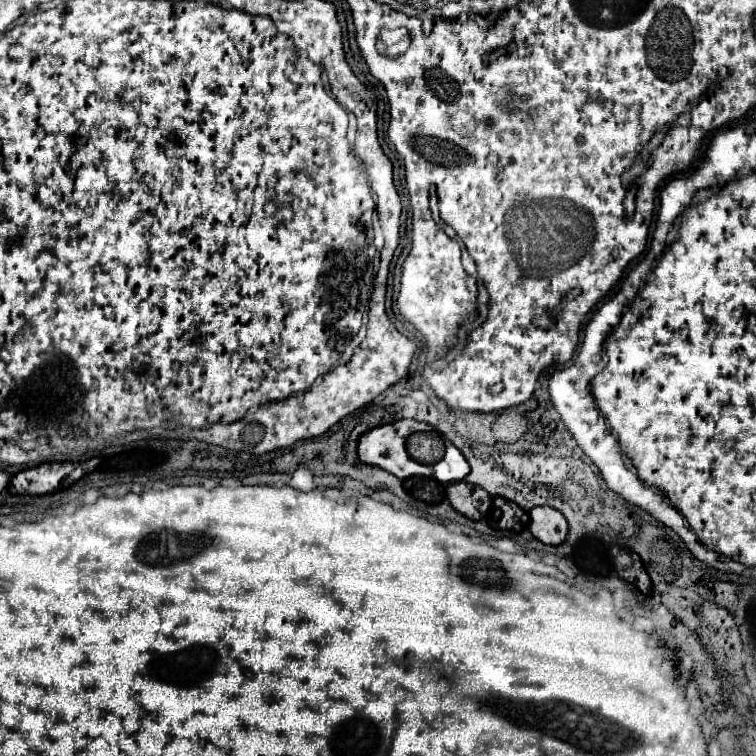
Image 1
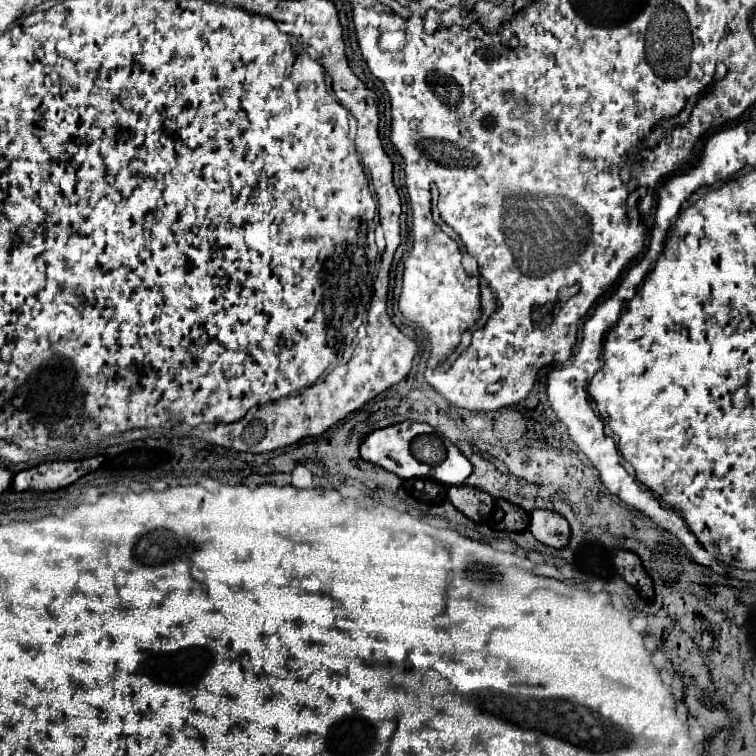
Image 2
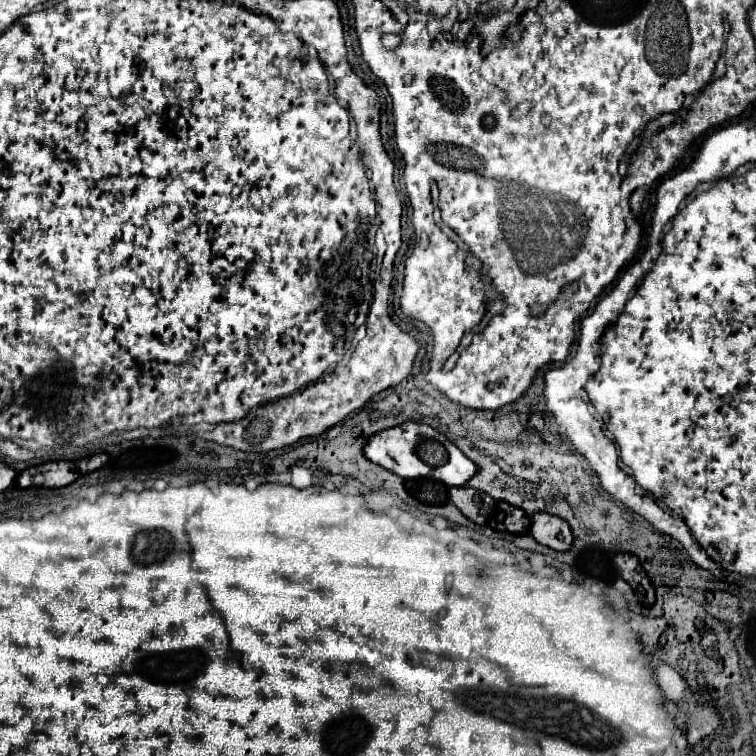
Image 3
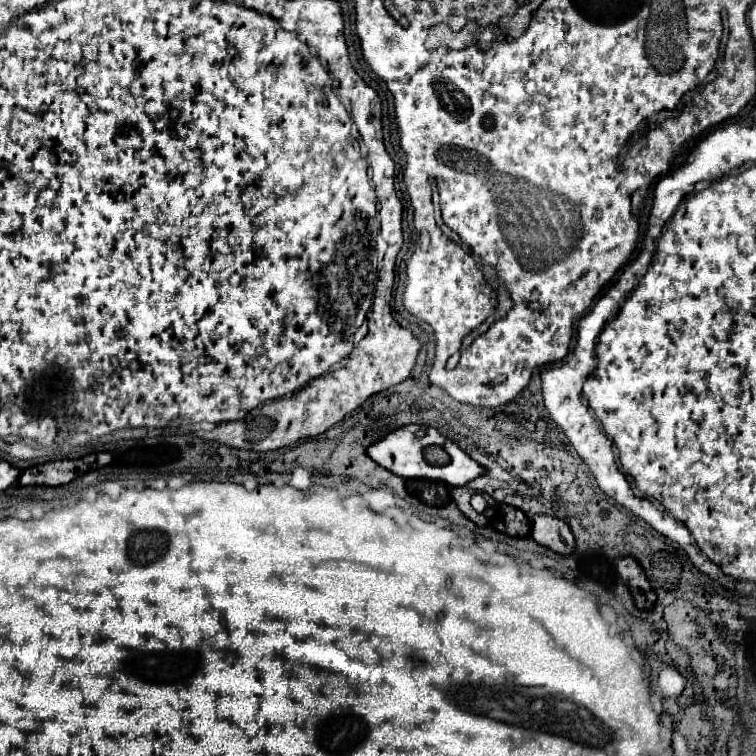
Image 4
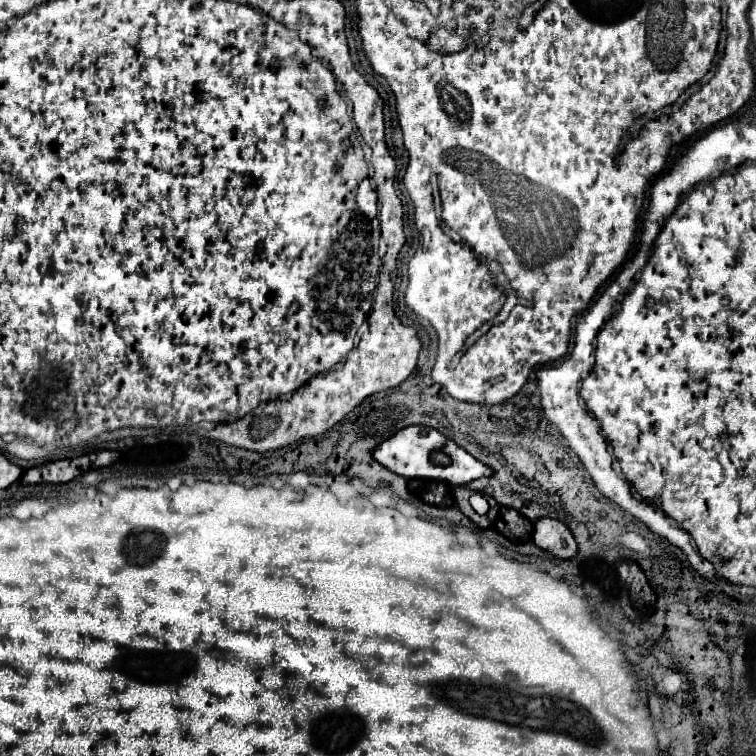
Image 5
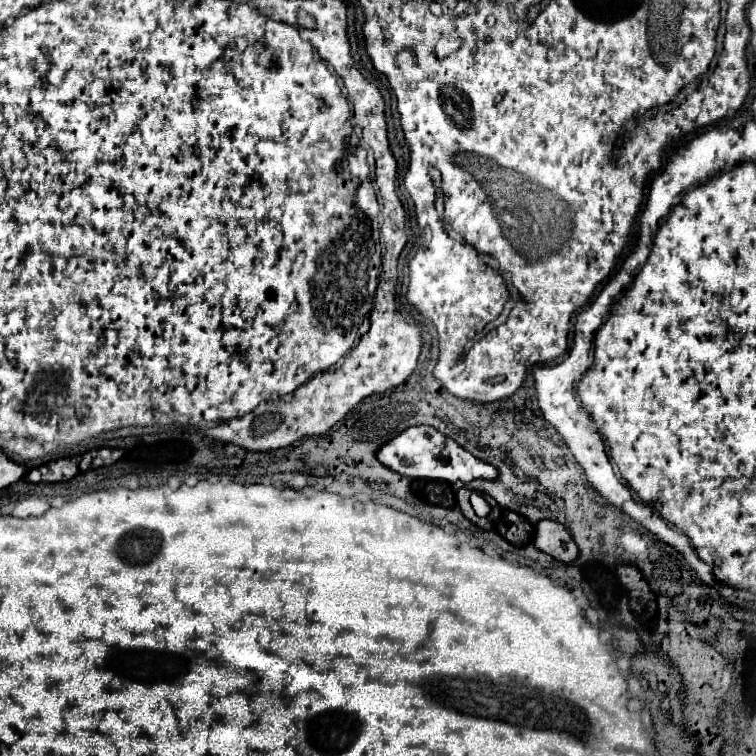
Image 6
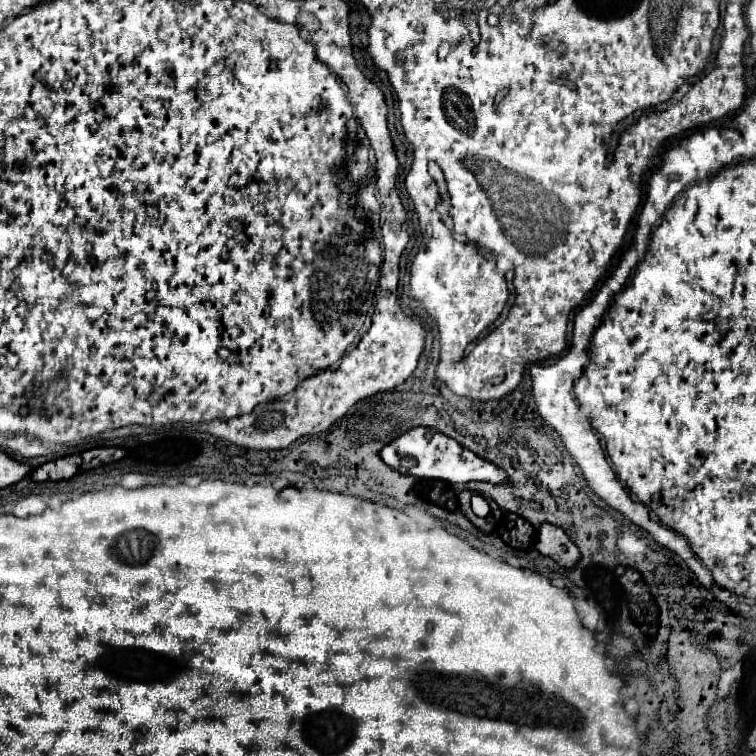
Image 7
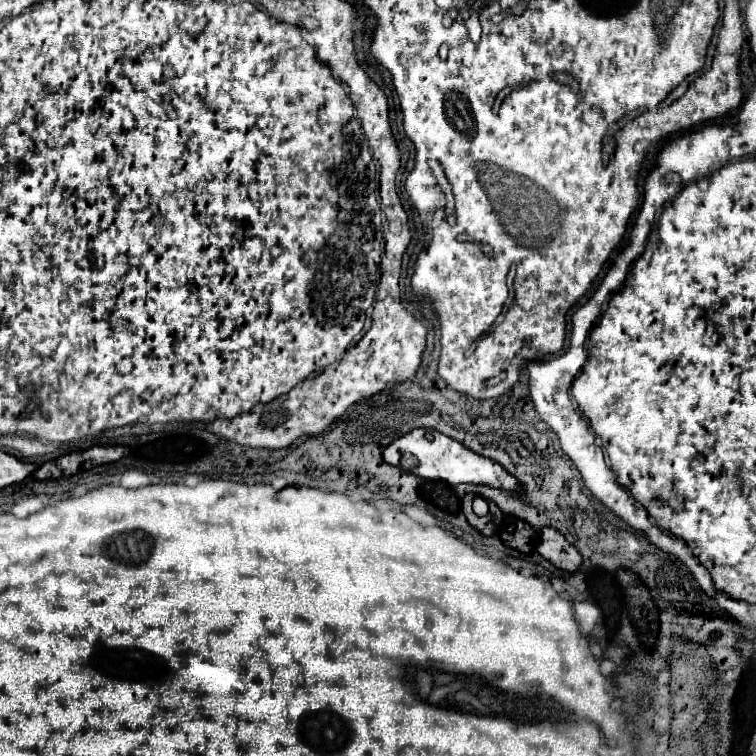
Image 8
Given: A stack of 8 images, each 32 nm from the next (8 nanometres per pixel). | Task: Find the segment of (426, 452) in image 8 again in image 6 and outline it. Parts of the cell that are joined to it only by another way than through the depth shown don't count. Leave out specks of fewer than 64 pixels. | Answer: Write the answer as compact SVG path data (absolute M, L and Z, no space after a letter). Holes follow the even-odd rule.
M412 426L392 438L388 444L384 444L378 450L378 460L392 468L398 474L410 476L410 478L438 478L446 482L472 482L472 480L496 480L498 470L492 464L486 464L472 456L468 450L458 446L452 438L440 434L432 426Z

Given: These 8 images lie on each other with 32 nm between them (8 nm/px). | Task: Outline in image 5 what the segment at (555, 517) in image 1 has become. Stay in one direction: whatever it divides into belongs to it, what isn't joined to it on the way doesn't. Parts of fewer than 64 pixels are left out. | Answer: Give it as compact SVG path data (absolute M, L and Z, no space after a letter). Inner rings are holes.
M540 518L534 524L534 544L560 560L570 560L576 556L578 548L572 532L560 522L552 518Z

